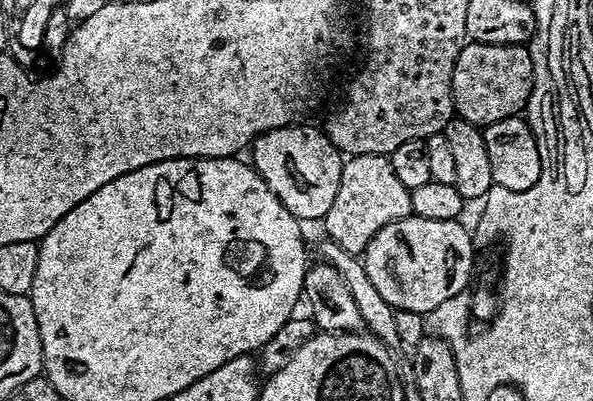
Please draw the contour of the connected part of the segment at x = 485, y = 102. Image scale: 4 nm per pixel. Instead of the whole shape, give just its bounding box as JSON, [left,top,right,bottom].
[453,43,533,127]

